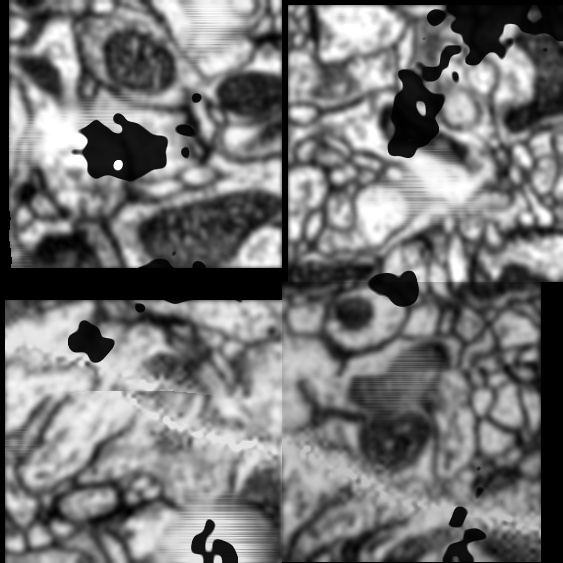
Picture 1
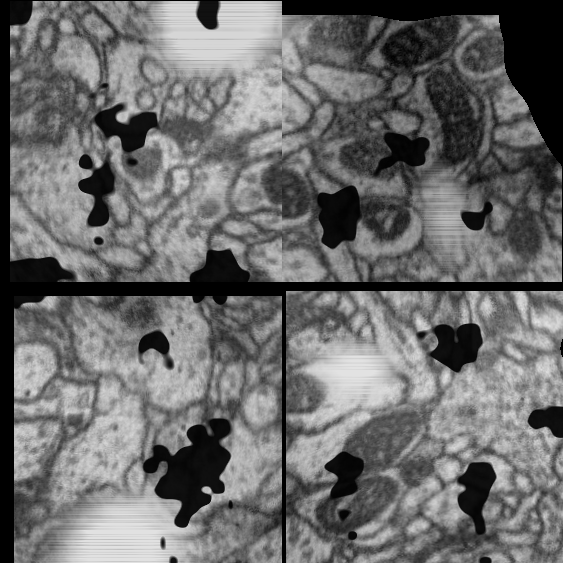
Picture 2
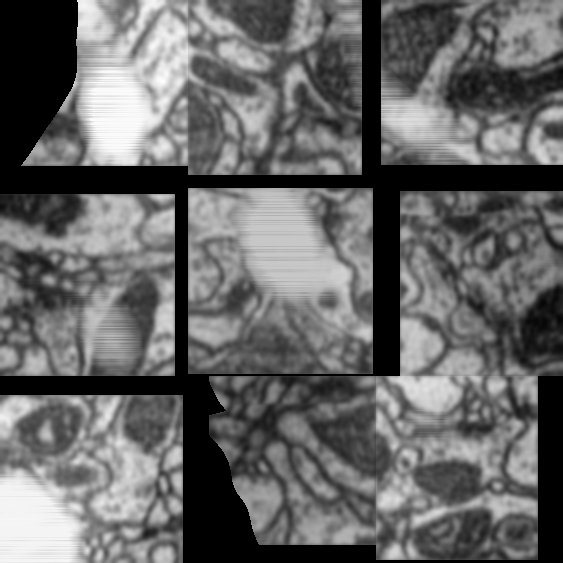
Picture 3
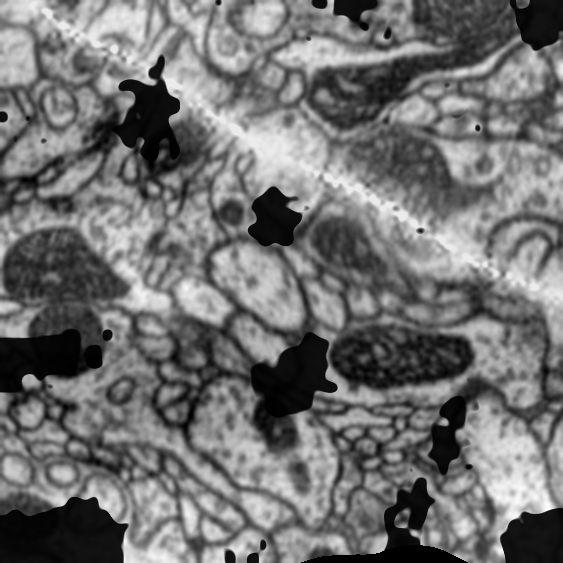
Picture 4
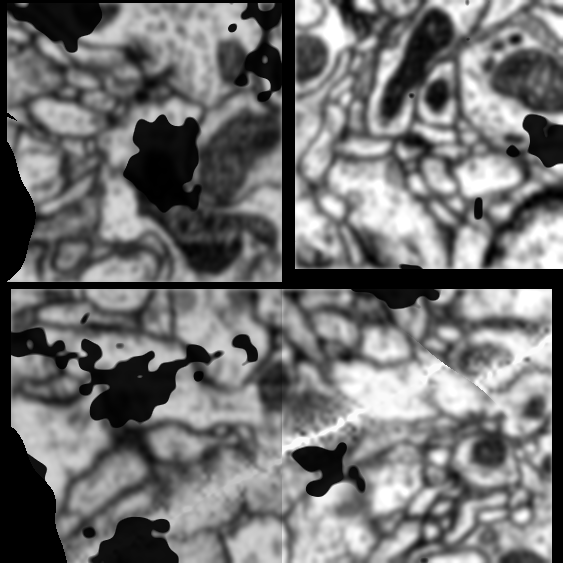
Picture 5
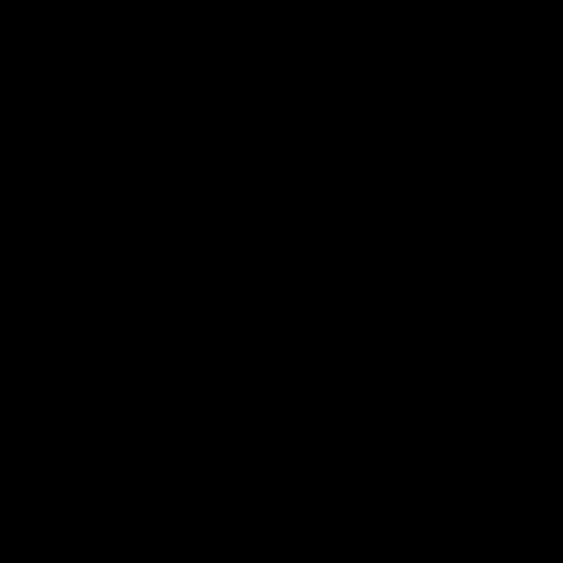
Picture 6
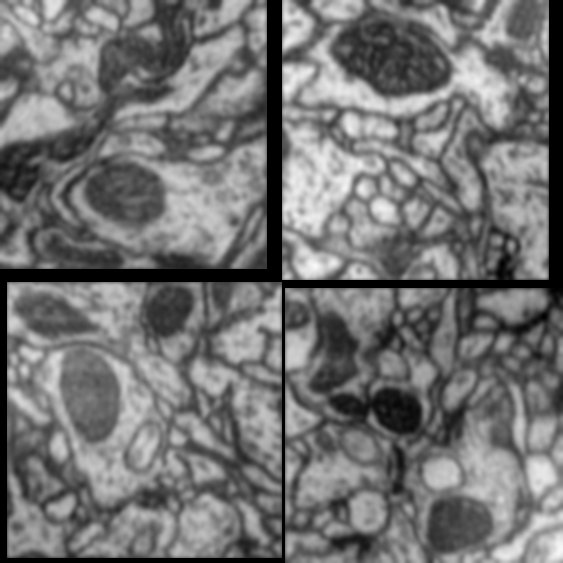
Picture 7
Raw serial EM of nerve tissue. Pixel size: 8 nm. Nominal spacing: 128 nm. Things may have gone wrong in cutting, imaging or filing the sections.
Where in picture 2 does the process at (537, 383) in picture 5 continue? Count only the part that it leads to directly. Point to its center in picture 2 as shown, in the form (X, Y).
(353, 446)

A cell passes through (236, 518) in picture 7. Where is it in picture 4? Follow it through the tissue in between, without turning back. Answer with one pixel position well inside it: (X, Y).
(155, 504)

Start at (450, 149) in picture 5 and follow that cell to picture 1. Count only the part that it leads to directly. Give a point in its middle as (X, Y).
(362, 161)

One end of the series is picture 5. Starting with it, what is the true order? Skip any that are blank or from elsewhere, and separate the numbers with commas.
5, 2, 1, 3, 4, 7

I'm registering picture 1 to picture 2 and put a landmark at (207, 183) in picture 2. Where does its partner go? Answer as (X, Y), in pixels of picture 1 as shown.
(322, 119)

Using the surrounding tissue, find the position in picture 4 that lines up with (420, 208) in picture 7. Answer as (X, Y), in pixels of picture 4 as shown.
(405, 481)

